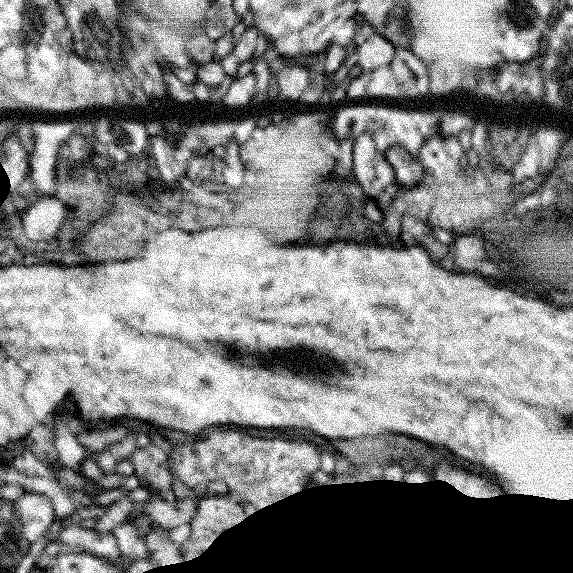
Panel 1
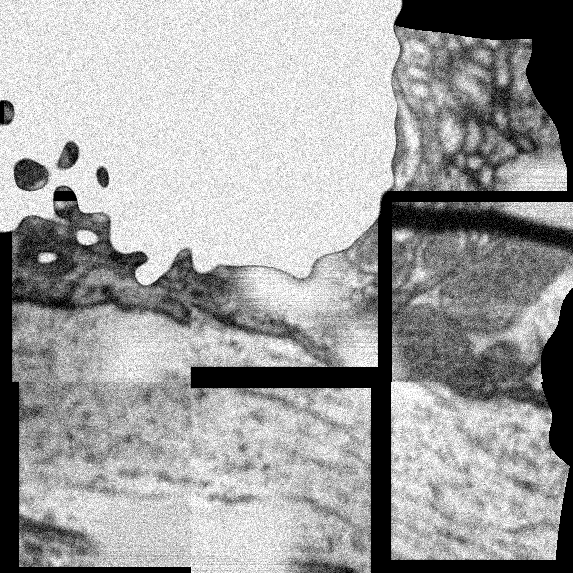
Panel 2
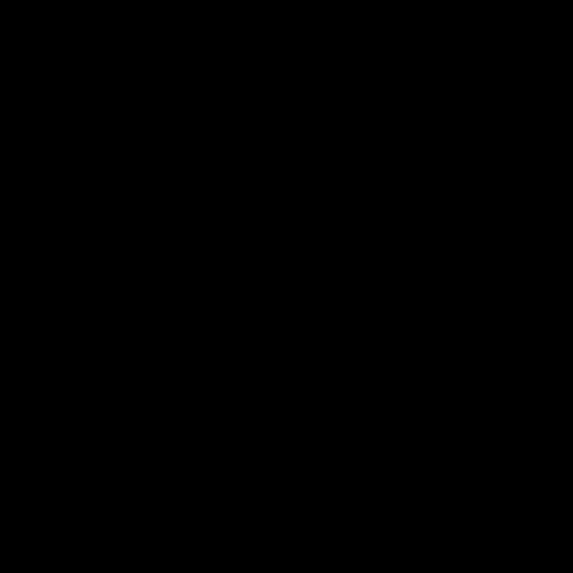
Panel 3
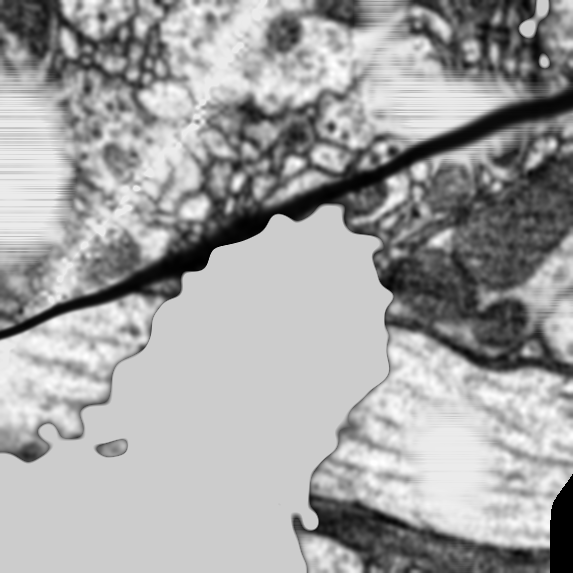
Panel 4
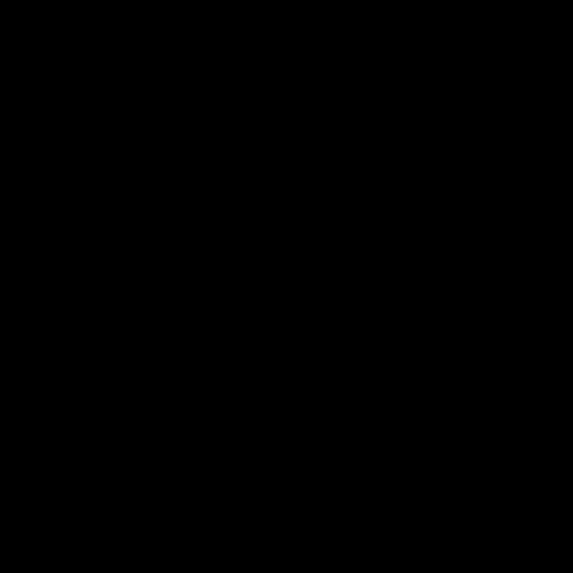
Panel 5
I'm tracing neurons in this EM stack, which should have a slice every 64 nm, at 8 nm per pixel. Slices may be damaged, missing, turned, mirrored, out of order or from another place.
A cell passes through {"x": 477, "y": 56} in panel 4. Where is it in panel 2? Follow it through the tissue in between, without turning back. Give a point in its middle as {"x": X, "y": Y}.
{"x": 418, "y": 53}

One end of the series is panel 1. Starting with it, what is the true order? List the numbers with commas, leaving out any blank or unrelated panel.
1, 2, 4

